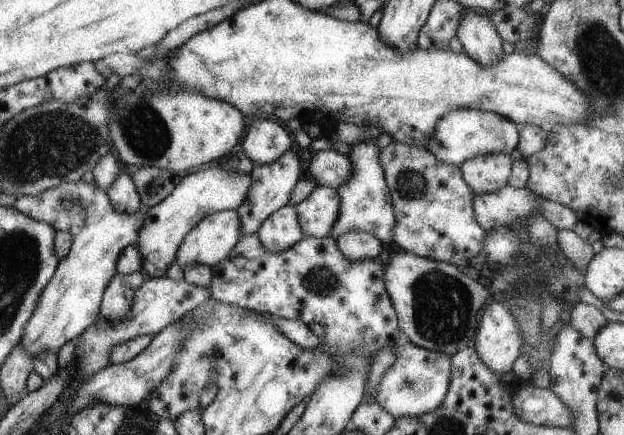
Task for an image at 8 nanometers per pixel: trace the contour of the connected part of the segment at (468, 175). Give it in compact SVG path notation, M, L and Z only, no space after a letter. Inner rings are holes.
M505 154L475 155L459 166L463 181L474 194L491 193L507 186L512 161Z

